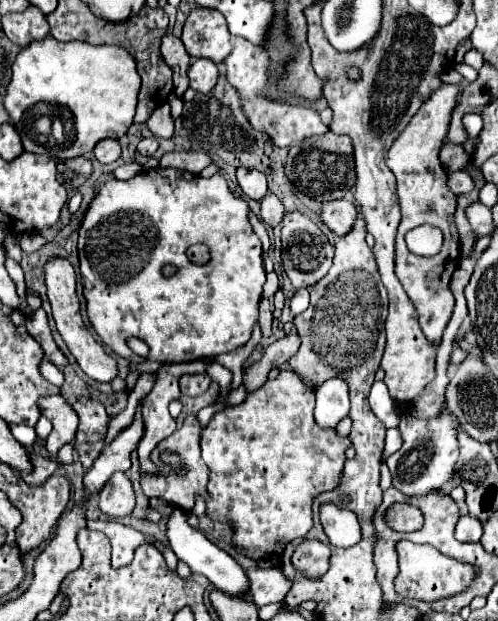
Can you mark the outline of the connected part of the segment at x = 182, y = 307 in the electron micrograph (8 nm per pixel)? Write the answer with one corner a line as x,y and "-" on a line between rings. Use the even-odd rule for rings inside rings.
149,169
149,171
141,171
139,175
135,175
129,181
119,181
119,179
111,179
107,181
97,197
93,199
93,203
89,205
85,219
81,223
79,229
79,261
81,261
81,281
83,281
83,295
87,299
87,315
89,321
95,329
95,333
101,337
101,341
119,357
137,363
141,361
125,343
125,339
129,335
135,335
139,339
143,339
149,345
149,361
161,361
161,363
183,363
183,361
195,361
195,359
205,359
205,357
217,357
221,353
229,353
235,351
237,347
245,345
251,337
253,325
257,321
257,307
261,301
261,293
263,293
263,283
265,283
265,267
263,267
263,257
261,257
261,241
259,237
253,233
253,227
249,223
249,205
241,199
235,197
229,187
227,181
223,179
223,175
215,173
213,177
205,179
201,175
193,175
189,171
181,171
181,169
-
195,243
205,243
211,251
211,261
207,265
193,265
185,251
187,247
195,245
-
165,263
179,263
179,271
173,277
163,277
161,267

